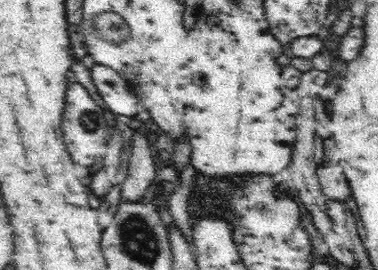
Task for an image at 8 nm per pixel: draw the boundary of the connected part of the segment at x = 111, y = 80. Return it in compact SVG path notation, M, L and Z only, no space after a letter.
M95 64L90 71L98 94L113 113L135 118L143 108L135 95L126 86L123 78L113 68Z

